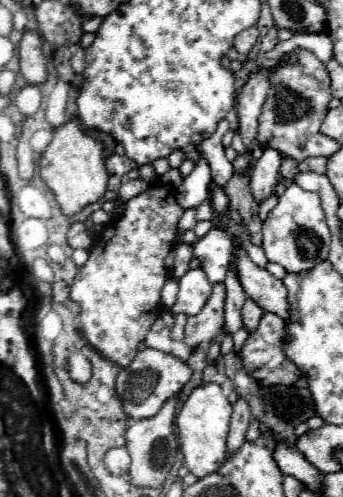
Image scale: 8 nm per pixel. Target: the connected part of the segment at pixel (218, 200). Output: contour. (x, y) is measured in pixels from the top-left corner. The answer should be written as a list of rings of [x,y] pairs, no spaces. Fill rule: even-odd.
[[[214,181],[210,183],[210,195],[212,195],[212,207],[214,207],[214,211],[218,213],[218,215],[222,215],[222,211],[226,209],[226,205],[228,205],[228,197],[226,197],[226,193],[224,193],[224,189],[222,187],[218,187]]]

